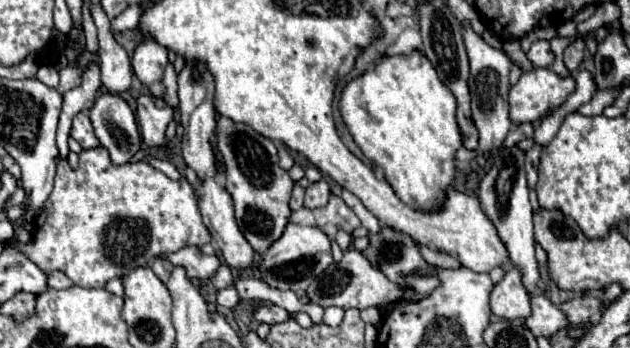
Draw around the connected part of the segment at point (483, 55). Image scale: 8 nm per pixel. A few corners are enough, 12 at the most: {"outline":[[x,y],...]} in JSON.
{"outline":[[461,22],[479,150],[503,144],[511,58]]}

